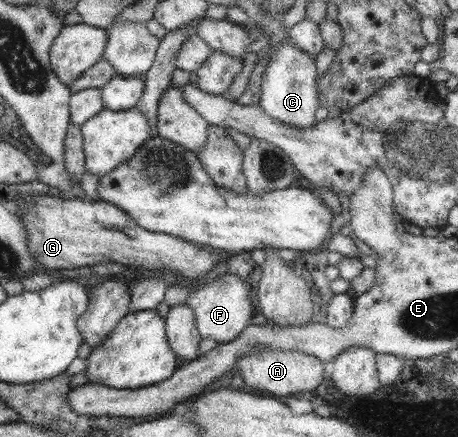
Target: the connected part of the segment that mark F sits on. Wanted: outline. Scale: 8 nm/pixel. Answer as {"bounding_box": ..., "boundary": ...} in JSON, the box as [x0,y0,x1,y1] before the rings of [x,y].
{"bounding_box":[184,273,252,344],"boundary":[[[226,273],[211,282],[201,284],[186,295],[184,303],[193,312],[195,325],[202,339],[209,338],[217,344],[227,343],[239,336],[249,325],[252,306],[248,300],[248,285],[238,275]]]}

